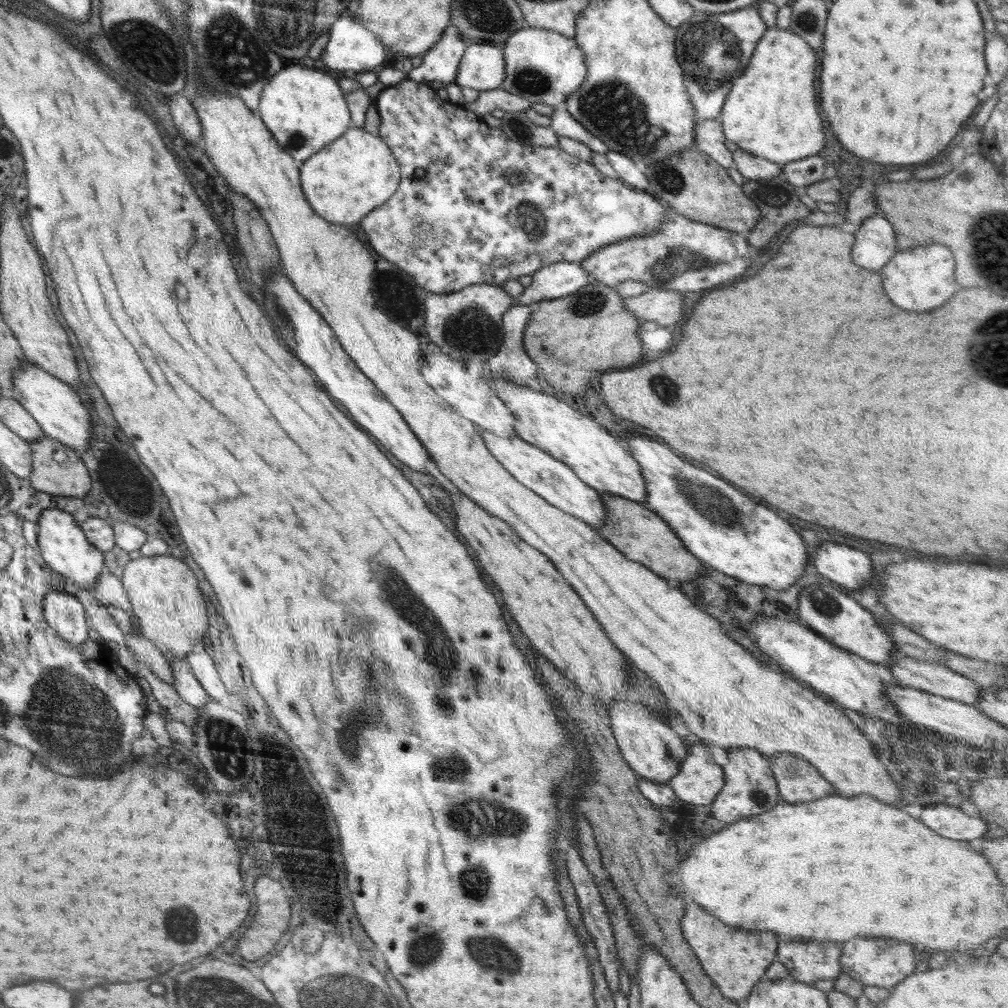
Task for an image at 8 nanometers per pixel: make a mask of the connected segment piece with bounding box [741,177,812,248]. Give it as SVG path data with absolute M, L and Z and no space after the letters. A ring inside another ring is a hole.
M772 177L762 180L745 180L741 187L742 192L745 192L761 212L760 220L746 233L747 241L752 247L762 248L762 246L766 246L770 238L784 229L790 222L807 218L812 212L800 201L795 191L796 187L784 178Z

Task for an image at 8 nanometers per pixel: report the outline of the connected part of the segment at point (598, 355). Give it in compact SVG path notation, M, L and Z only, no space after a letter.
M596 281L571 295L538 302L524 328L524 348L537 366L538 372L542 374L542 378L548 380L550 386L554 386L556 390L576 394L596 372L626 368L642 358L645 352L637 336L642 322L644 320L636 318L623 307L623 297L614 287Z

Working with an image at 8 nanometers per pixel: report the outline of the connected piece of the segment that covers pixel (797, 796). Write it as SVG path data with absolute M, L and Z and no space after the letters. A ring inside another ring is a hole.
M778 753L769 757L779 795L787 803L804 803L834 794L835 788L802 756Z

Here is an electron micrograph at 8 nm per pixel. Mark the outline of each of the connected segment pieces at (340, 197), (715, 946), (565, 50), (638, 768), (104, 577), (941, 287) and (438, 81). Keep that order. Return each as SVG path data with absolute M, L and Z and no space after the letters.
M351 127L322 152L305 160L299 166L299 175L304 197L312 210L326 220L334 220L334 224L360 222L396 192L401 177L398 161L388 145L360 127Z
M690 904L686 908L686 916L681 922L681 927L686 942L694 948L704 972L714 980L714 984L726 998L737 1003L738 1000L740 1004L743 1003L755 984L763 980L762 974L766 972L766 968L774 962L778 942L772 932L760 932L760 952L756 952L758 932L748 932L744 928L730 928L720 920L716 920L714 916L710 916L708 912L704 912L698 904Z
M523 26L502 45L506 59L506 78L501 88L531 104L558 107L565 103L586 80L586 58L573 38L560 32Z
M616 700L607 703L613 737L616 738L622 758L640 778L666 783L679 771L687 750L680 741L680 735L657 716L656 709L638 701Z
M105 569L100 574L100 578L95 582L91 590L98 605L104 605L104 607L113 605L122 608L129 615L132 614L132 606L128 602L128 597L121 580L108 570Z
M930 244L920 246L914 250L898 252L882 270L884 274L884 290L888 298L904 310L932 310L942 306L946 300L950 300L960 286L954 280L954 258L950 250L942 244Z
M449 24L440 40L423 54L422 64L412 69L407 79L435 86L454 82L466 47L461 32Z

